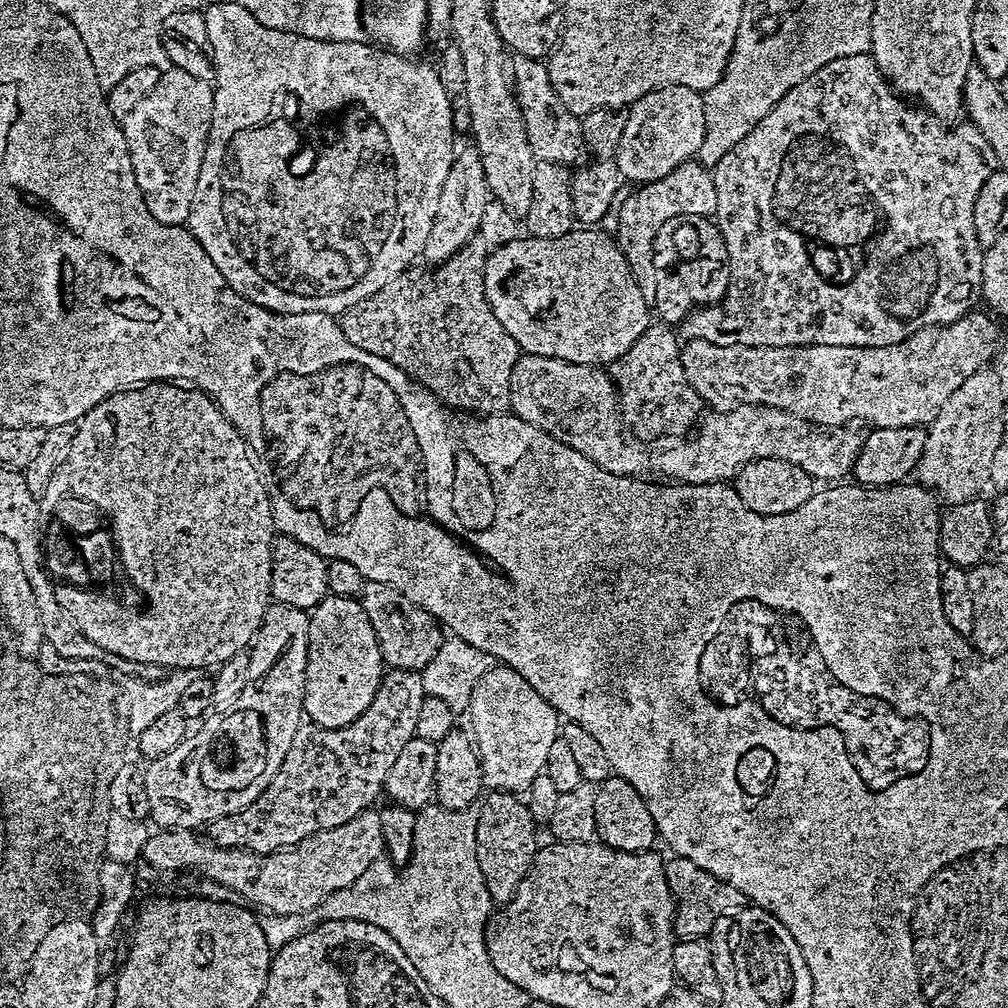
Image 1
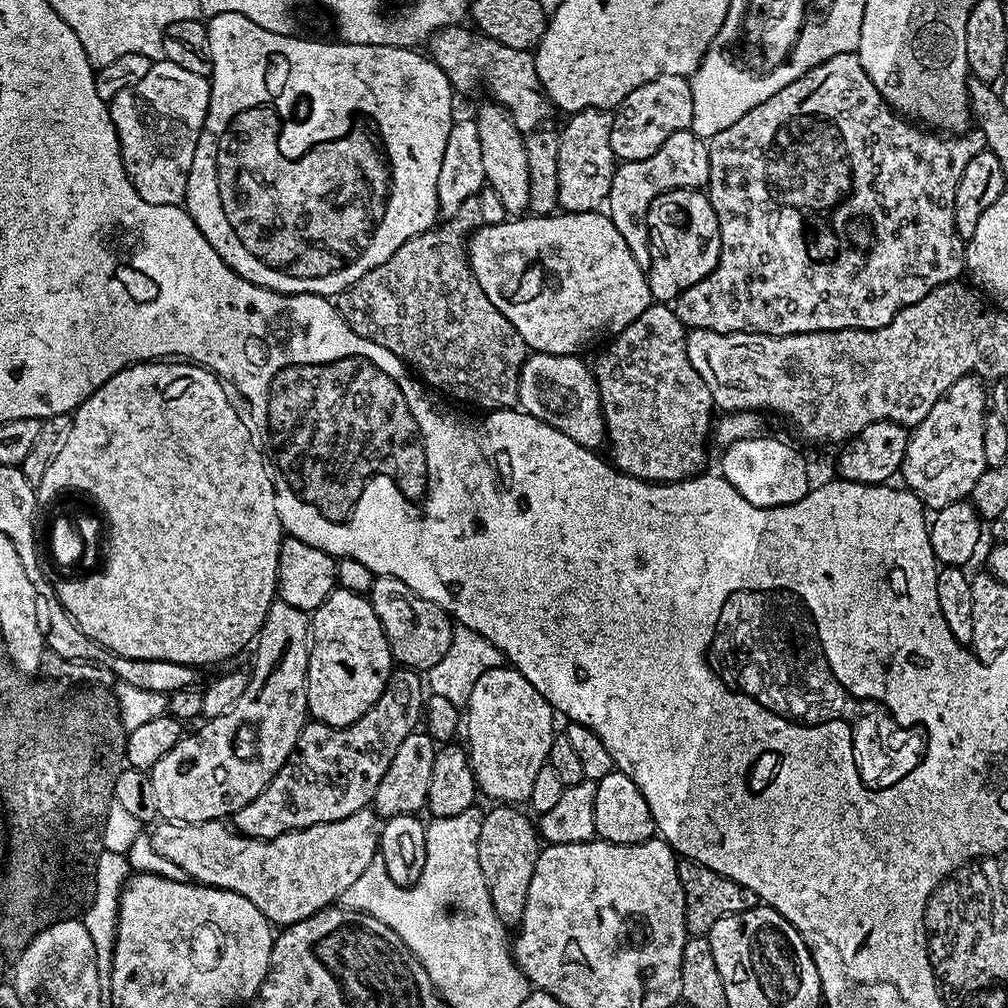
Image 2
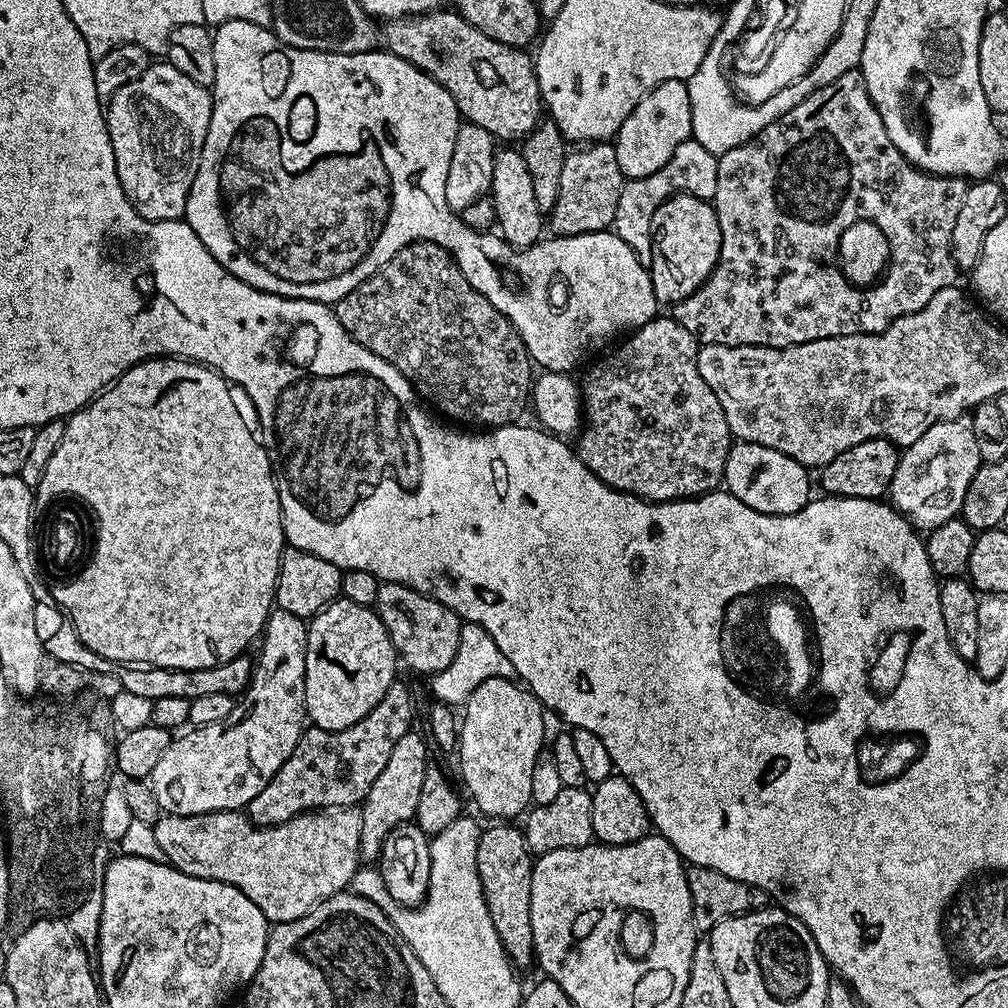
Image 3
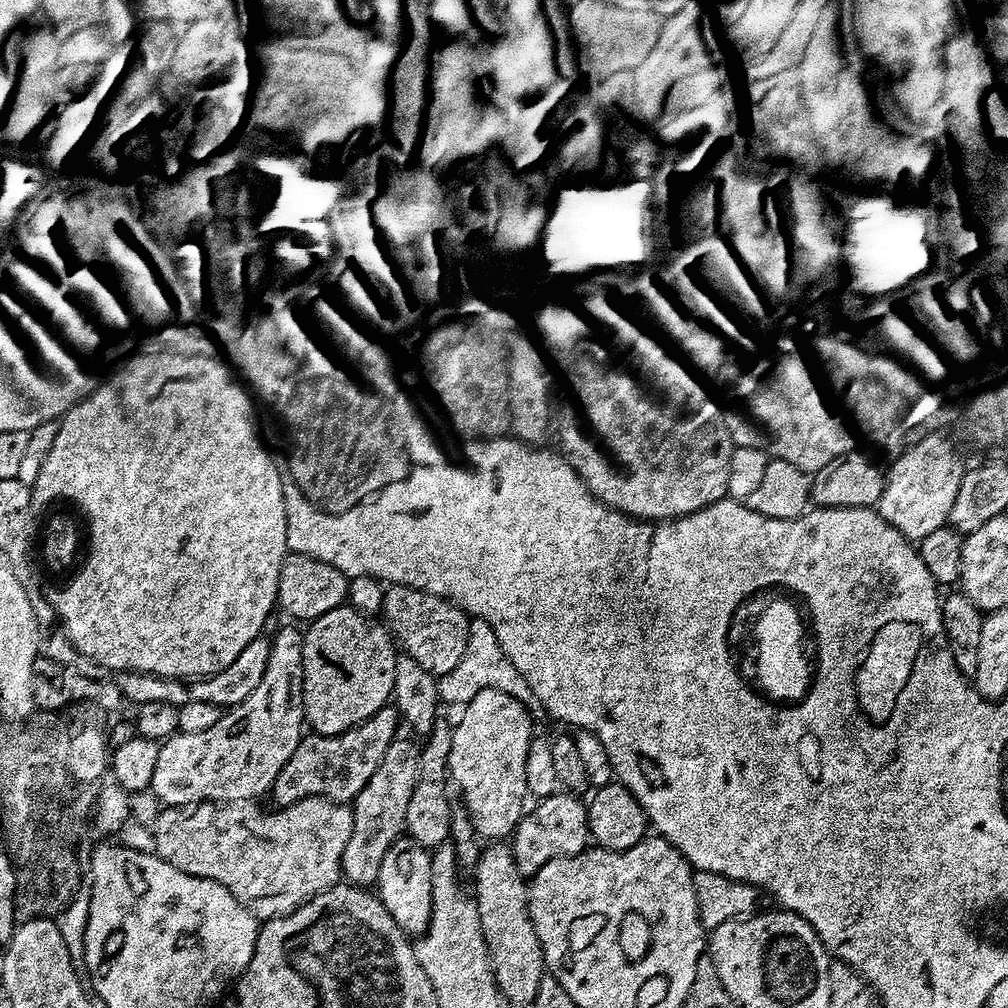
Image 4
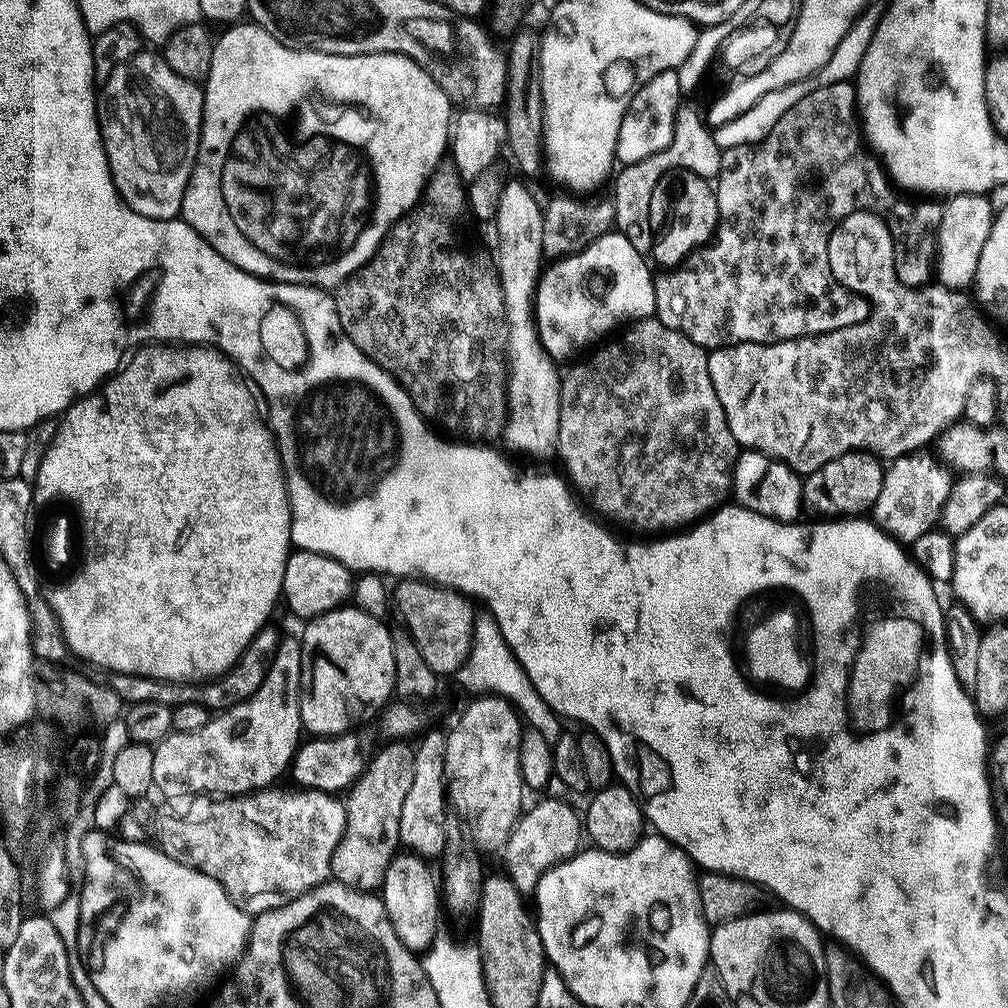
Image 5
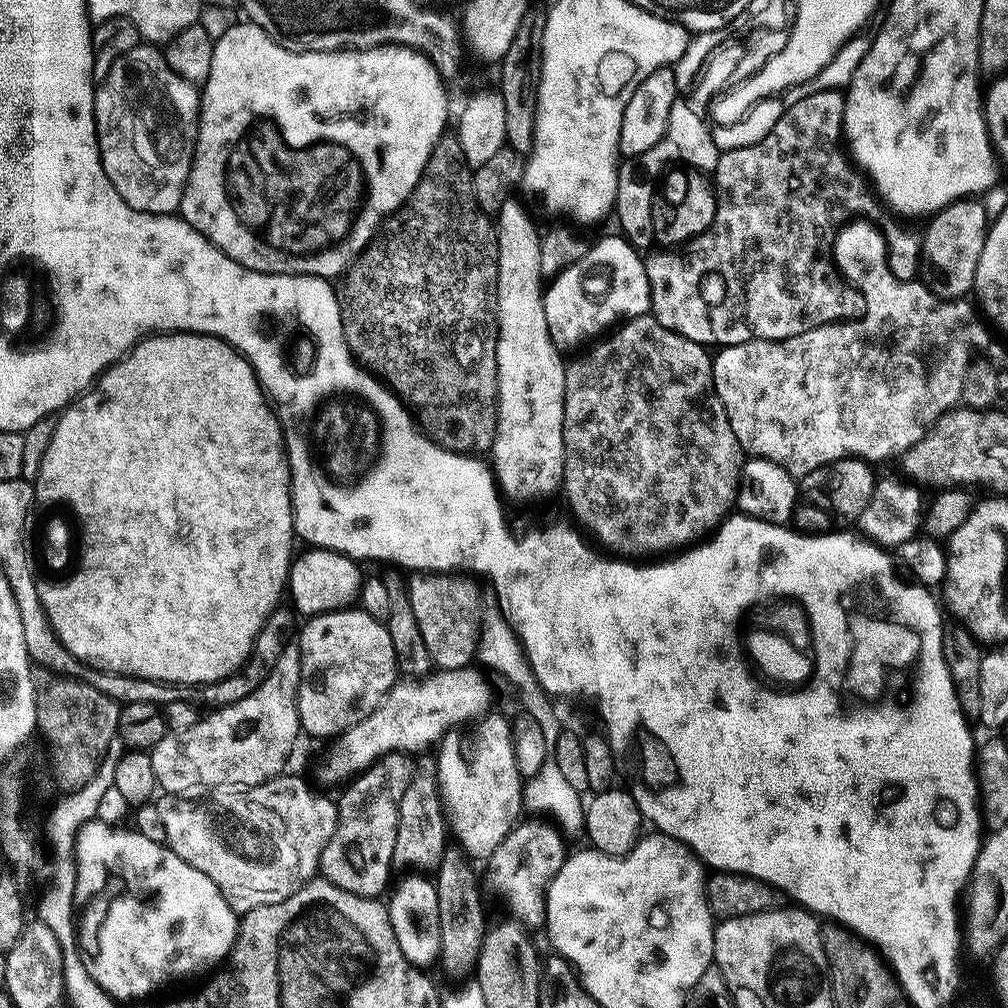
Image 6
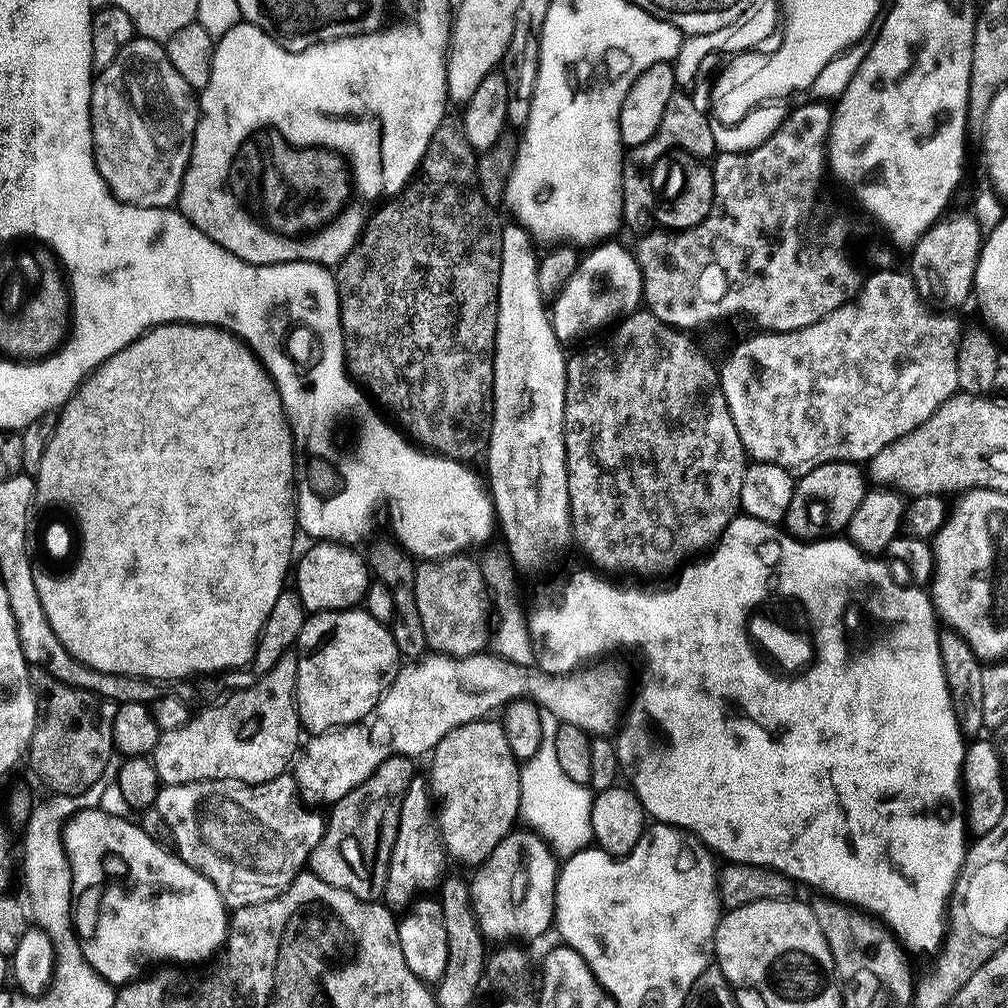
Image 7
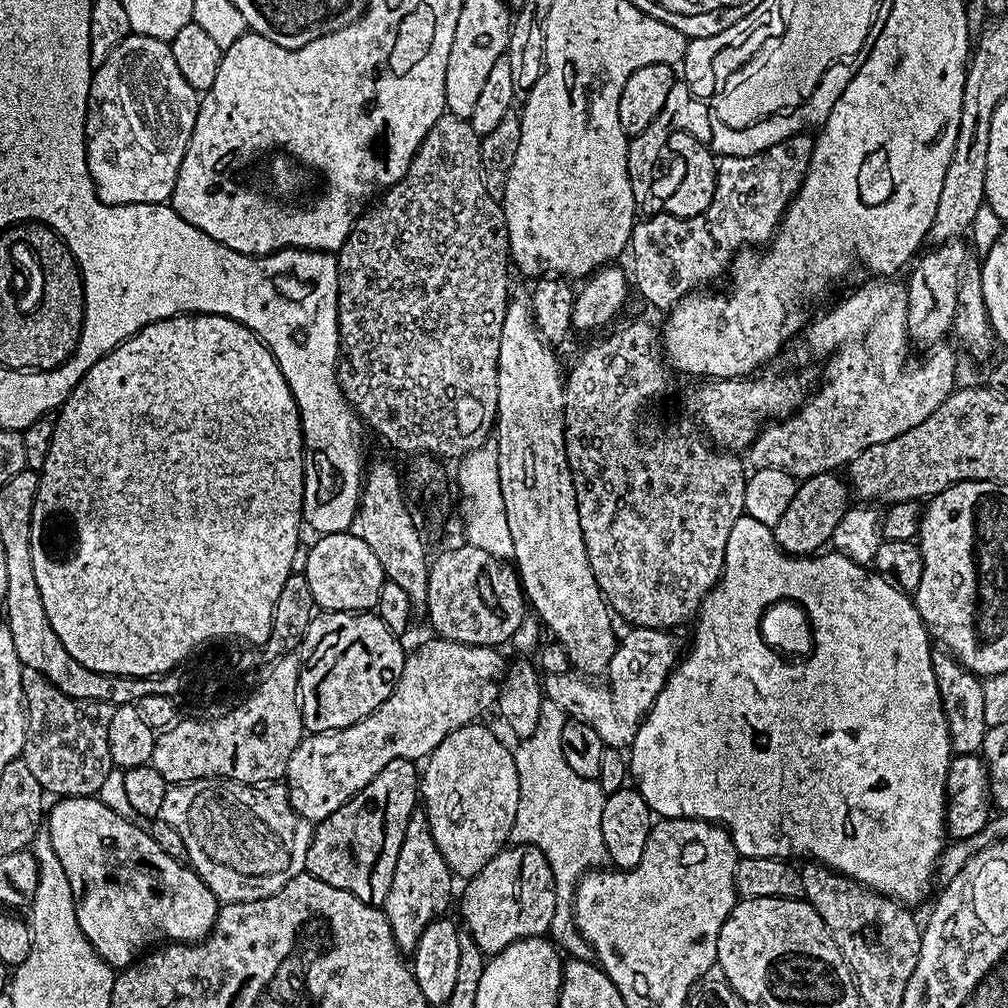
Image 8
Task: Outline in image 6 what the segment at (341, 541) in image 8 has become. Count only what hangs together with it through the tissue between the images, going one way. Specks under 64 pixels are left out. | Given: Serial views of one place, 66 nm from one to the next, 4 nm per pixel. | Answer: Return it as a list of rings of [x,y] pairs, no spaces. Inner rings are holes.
[[[309,547],[308,552],[304,552],[295,557],[292,567],[288,570],[287,591],[292,592],[291,607],[295,609],[301,617],[311,618],[321,616],[324,612],[339,612],[347,609],[349,606],[357,603],[360,595],[360,585],[362,575],[360,576],[361,565],[353,560],[351,556],[344,556],[341,552],[332,552],[329,548]]]

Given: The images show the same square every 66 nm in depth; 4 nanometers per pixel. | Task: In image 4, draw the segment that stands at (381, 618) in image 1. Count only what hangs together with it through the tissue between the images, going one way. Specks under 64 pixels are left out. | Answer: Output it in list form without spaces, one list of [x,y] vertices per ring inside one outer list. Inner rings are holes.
[[[409,584],[385,587],[382,616],[388,619],[387,627],[394,633],[399,645],[401,642],[403,651],[412,655],[422,669],[434,677],[439,678],[454,670],[466,651],[470,621],[468,613],[459,604],[426,592],[423,588],[411,588]]]

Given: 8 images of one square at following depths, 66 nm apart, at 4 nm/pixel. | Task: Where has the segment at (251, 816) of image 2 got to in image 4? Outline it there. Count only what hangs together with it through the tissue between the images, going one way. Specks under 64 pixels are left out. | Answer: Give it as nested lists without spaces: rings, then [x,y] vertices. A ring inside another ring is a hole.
[[[385,706],[368,720],[363,720],[356,727],[339,732],[336,736],[305,735],[273,782],[270,789],[271,803],[284,807],[304,800],[307,796],[323,796],[337,802],[355,800],[362,786],[378,768],[378,762],[382,762],[392,741],[397,739],[396,727],[401,727],[401,724],[401,715],[396,708]]]

